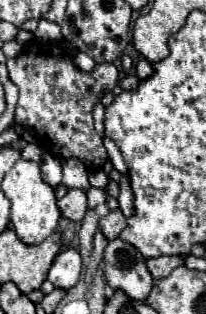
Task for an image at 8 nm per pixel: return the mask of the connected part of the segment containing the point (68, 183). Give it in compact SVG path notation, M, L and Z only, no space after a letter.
M63 159L63 185L69 189L87 191L91 185L87 181L87 169L79 159Z

